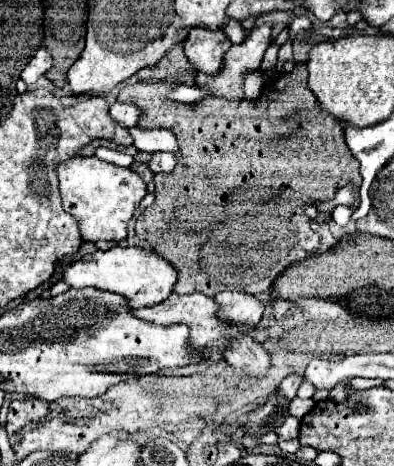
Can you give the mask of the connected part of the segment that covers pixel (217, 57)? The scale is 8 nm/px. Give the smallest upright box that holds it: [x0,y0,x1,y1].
[185,29,231,75]

